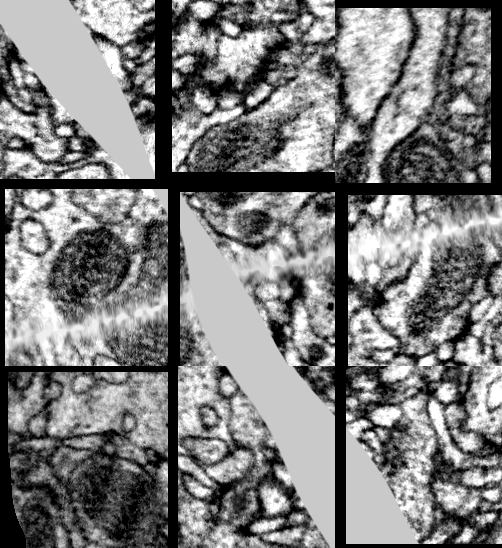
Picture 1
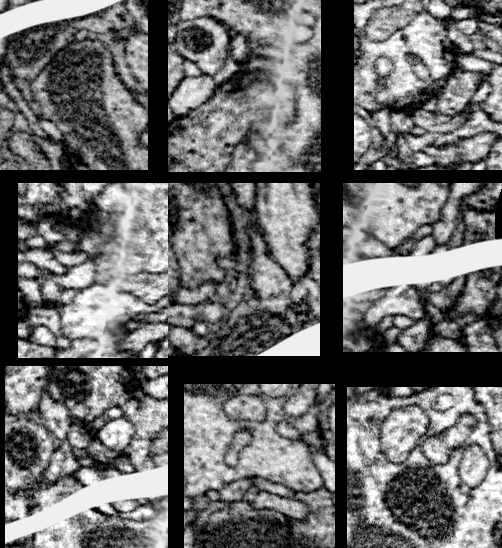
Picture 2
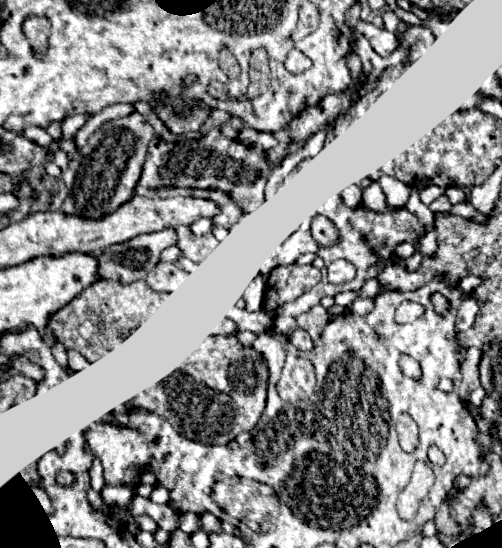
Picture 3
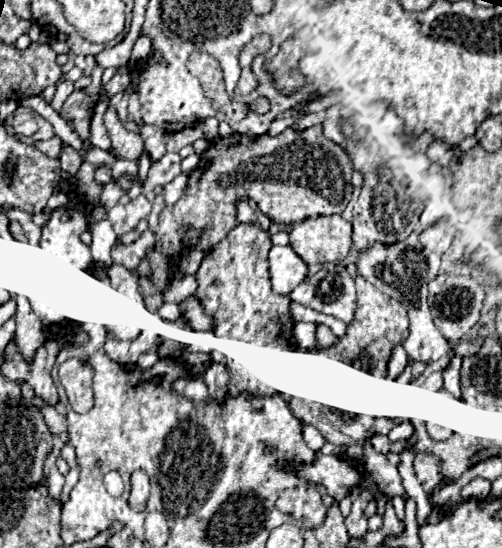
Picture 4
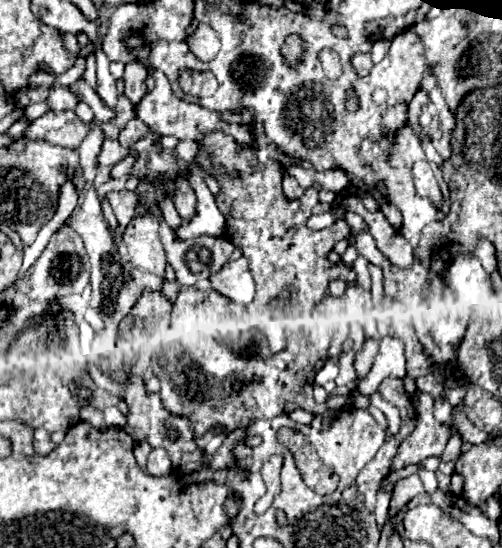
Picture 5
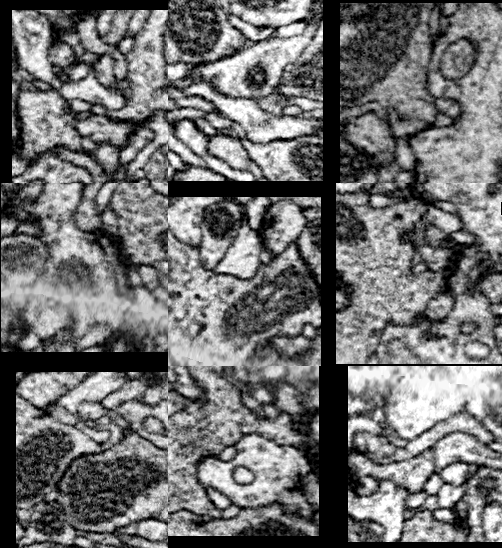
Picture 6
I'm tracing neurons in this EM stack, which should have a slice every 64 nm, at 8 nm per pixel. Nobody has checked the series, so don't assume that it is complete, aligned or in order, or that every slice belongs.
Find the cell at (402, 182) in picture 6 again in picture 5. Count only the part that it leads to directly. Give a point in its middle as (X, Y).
(113, 417)

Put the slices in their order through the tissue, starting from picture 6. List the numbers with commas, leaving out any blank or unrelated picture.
6, 5, 4, 2, 1, 3

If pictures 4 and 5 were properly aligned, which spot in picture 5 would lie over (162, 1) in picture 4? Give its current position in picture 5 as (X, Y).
(368, 538)

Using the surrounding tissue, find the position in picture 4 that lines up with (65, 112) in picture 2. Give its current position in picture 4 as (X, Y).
(281, 149)

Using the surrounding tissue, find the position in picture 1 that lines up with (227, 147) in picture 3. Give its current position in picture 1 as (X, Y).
(458, 308)

